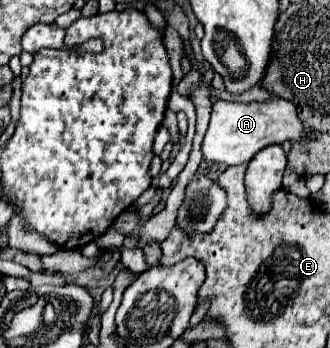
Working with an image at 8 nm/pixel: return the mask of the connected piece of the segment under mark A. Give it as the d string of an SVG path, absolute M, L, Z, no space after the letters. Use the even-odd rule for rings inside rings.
M270 100L270 102L214 102L212 104L212 118L208 132L204 136L202 154L210 162L224 162L232 164L248 164L256 152L270 144L284 144L284 142L302 142L308 138L306 126L300 122L296 114L296 106L288 100Z

